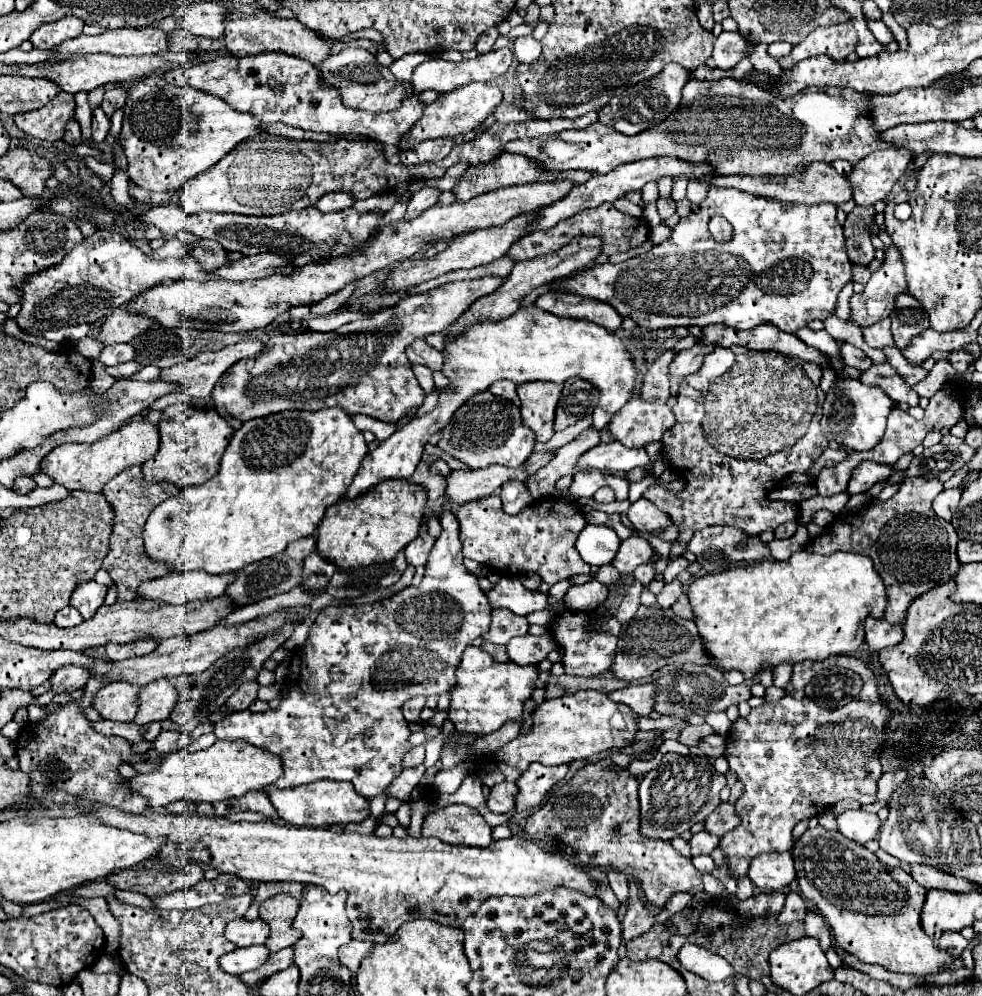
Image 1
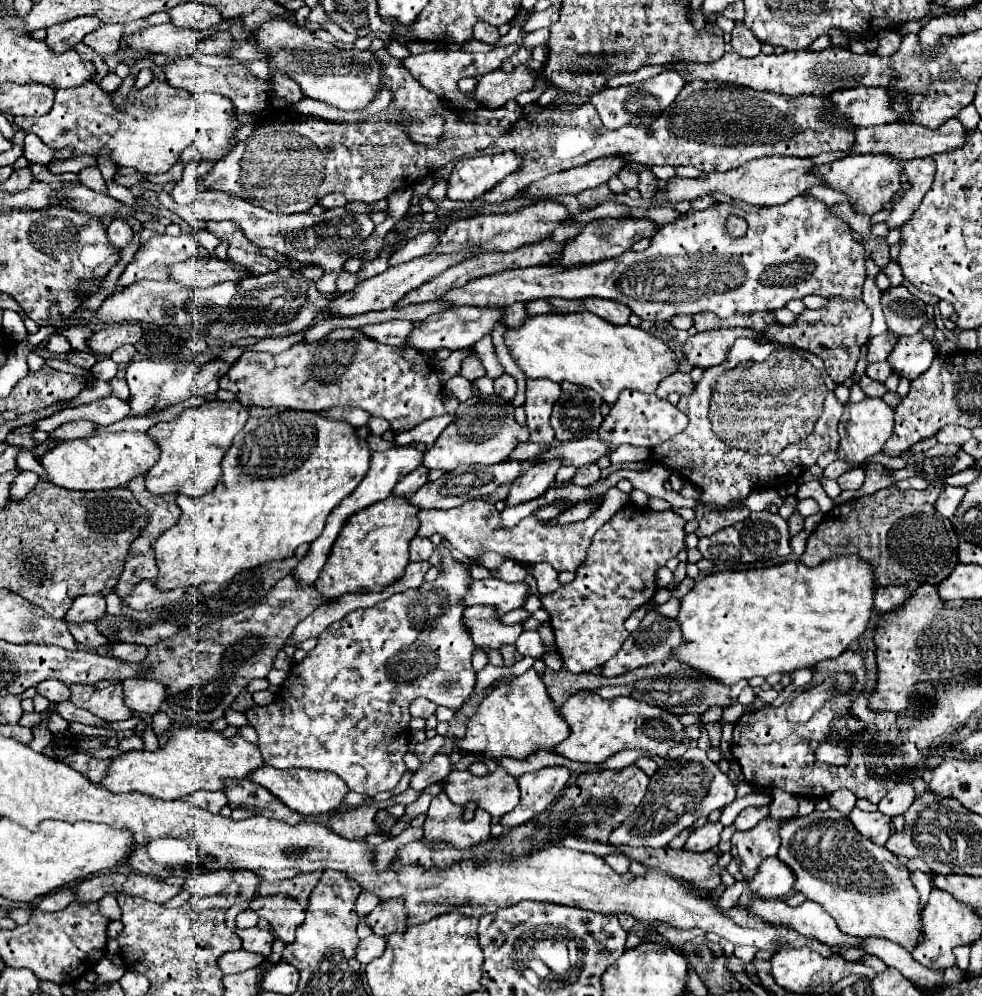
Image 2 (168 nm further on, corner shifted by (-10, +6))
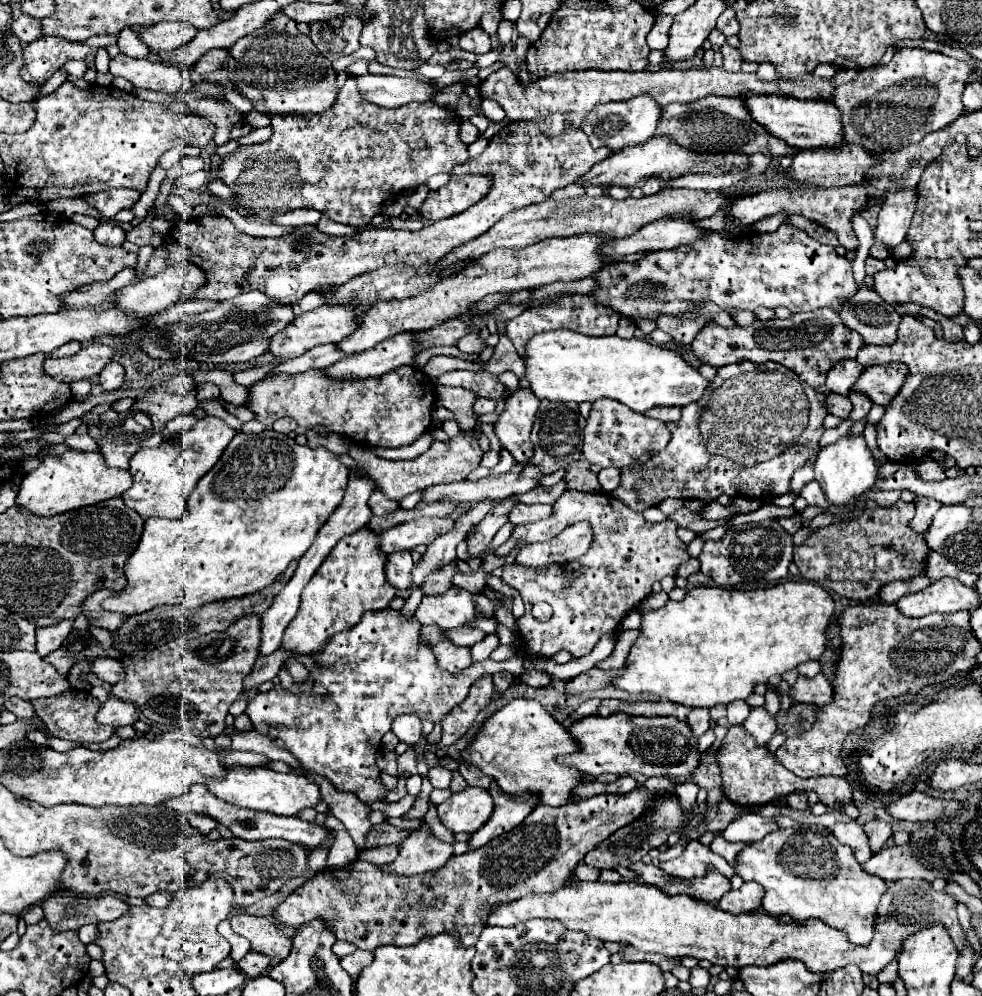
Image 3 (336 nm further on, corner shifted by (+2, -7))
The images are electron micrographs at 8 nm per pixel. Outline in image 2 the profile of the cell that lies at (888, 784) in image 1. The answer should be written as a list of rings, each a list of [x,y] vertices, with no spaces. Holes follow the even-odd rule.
[[[900,783],[888,791],[888,795],[878,803],[878,809],[888,817],[898,817],[904,815],[904,811],[908,811],[914,797],[914,787],[910,783]]]

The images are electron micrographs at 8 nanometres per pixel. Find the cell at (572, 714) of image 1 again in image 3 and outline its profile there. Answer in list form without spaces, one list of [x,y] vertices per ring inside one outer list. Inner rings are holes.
[[[586,716],[570,726],[570,734],[578,744],[578,750],[566,756],[558,756],[558,762],[568,768],[576,768],[582,774],[600,776],[606,772],[628,774],[640,772],[646,776],[686,776],[698,766],[698,738],[690,732],[686,722],[672,716]]]

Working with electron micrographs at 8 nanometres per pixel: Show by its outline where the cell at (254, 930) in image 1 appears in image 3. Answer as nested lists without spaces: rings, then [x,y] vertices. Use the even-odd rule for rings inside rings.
[[[248,952],[240,962],[236,962],[236,968],[240,972],[244,972],[246,976],[254,978],[254,976],[260,976],[268,970],[268,964],[270,964],[270,958],[260,954],[260,952]]]

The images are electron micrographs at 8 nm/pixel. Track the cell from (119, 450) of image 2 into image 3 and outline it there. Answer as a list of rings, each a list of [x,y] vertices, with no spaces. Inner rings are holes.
[[[68,450],[60,456],[44,458],[36,470],[24,476],[16,504],[26,510],[32,510],[32,514],[38,516],[54,516],[122,496],[130,486],[132,486],[132,472],[106,466],[104,456],[100,452]]]

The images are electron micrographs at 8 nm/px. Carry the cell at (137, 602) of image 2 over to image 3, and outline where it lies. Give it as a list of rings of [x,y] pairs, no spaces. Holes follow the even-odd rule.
[[[104,588],[104,590],[94,592],[92,596],[88,596],[88,600],[84,600],[82,612],[88,616],[88,620],[90,620],[92,626],[100,626],[100,628],[106,628],[106,630],[118,630],[128,620],[126,614],[108,612],[108,610],[102,608],[102,600],[106,600],[110,596],[116,596],[116,594],[118,592]]]

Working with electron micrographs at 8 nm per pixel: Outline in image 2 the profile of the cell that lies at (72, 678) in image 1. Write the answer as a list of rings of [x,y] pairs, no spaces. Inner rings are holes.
[[[42,681],[36,685],[36,691],[38,695],[46,697],[50,703],[60,703],[60,701],[66,701],[70,697],[70,687],[62,681]]]

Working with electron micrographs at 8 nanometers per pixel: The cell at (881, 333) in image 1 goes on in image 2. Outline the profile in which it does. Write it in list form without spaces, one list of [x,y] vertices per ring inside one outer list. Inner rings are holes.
[[[882,333],[874,339],[868,341],[868,355],[866,355],[866,363],[876,363],[876,361],[884,361],[890,353],[892,353],[892,347],[894,347],[894,337],[890,337],[888,333]]]

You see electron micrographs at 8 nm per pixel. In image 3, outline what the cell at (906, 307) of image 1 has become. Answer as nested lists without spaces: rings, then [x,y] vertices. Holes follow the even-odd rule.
[[[866,286],[844,304],[840,318],[848,328],[856,330],[866,344],[890,346],[898,338],[898,326],[902,314],[896,310],[896,304],[884,302],[876,292]]]

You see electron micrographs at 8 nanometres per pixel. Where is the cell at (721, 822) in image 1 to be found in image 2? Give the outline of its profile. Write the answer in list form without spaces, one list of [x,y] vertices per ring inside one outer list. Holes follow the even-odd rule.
[[[748,807],[748,809],[744,809],[744,811],[736,817],[734,825],[736,825],[736,829],[746,831],[746,829],[756,827],[766,815],[768,815],[768,807]]]

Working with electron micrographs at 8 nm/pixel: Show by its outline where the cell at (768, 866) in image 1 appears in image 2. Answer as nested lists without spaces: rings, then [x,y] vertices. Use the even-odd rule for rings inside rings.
[[[778,857],[764,859],[758,873],[748,881],[750,891],[760,899],[782,899],[792,891],[794,873],[790,867],[780,863]]]

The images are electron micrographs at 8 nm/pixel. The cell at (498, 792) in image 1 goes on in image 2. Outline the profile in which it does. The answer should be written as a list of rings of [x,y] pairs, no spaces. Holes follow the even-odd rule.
[[[496,759],[496,769],[484,777],[476,777],[470,771],[454,769],[442,783],[444,791],[456,805],[476,803],[480,809],[488,811],[490,817],[502,817],[512,811],[520,801],[520,789],[516,777],[508,775]]]

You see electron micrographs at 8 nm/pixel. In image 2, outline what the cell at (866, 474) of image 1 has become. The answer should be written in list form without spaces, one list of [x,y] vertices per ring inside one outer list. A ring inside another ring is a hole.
[[[850,469],[850,471],[842,473],[836,479],[836,483],[840,485],[842,491],[848,491],[848,489],[850,491],[858,491],[862,487],[862,483],[864,483],[864,469]]]

